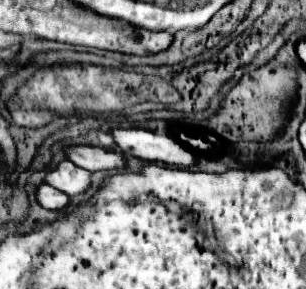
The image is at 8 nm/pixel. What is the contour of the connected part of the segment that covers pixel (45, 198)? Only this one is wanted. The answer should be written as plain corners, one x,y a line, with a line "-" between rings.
37,185
37,193
35,193
37,201
45,207
45,209
63,209
69,205
69,197
63,191
57,191
51,185

